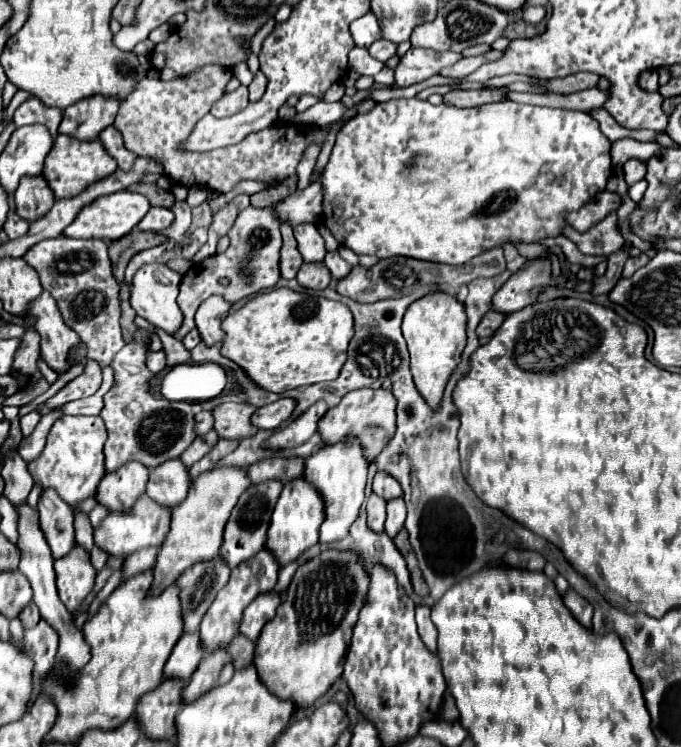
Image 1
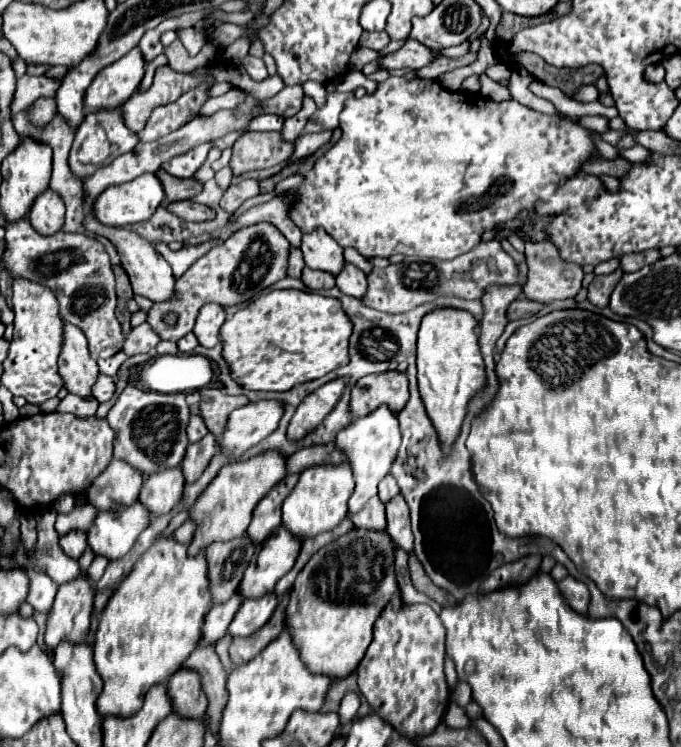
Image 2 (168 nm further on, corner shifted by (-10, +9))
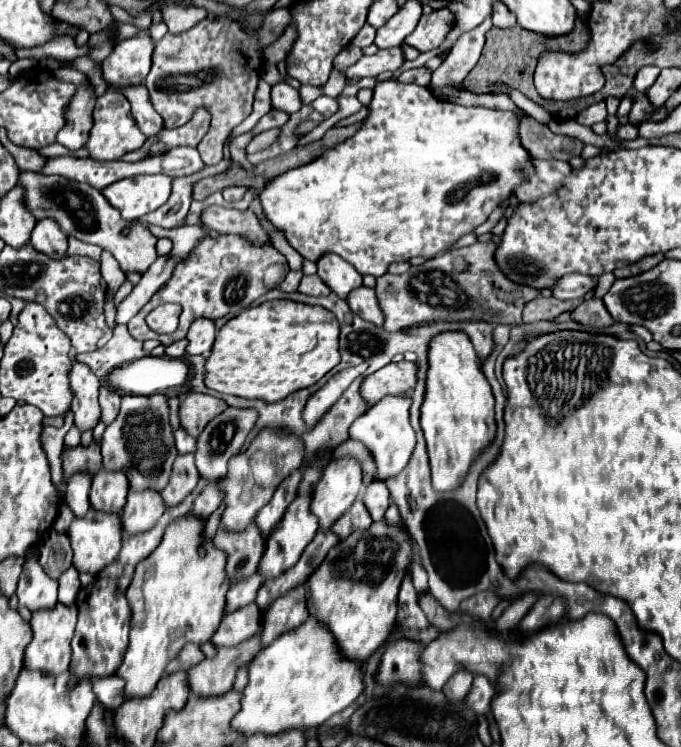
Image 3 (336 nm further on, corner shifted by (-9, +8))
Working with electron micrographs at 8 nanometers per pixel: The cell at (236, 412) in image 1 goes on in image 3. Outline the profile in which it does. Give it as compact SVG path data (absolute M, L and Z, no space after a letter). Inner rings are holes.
M189 393L189 397L185 401L181 401L179 405L179 421L181 427L191 435L197 437L197 433L201 433L201 429L213 419L217 417L227 405L211 395L201 395L201 393Z

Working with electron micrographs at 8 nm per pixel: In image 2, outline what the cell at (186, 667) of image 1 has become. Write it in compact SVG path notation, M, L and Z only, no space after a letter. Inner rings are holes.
M232 596L228 602L224 604L214 604L208 614L204 616L202 622L202 638L200 638L200 646L204 644L214 644L218 638L222 638L236 614L236 610L240 608L240 596Z

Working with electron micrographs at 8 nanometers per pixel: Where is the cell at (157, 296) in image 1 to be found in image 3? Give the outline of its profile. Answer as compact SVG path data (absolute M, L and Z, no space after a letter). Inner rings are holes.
M21 171L17 185L25 189L25 207L33 213L37 221L41 219L53 219L59 223L61 231L65 235L71 235L79 241L99 245L101 249L107 249L113 253L113 257L119 261L123 271L145 271L149 265L157 259L155 255L155 243L157 239L149 233L149 229L139 221L127 221L119 215L119 211L109 205L109 201L103 197L99 189L93 189L91 185L57 177L57 175L43 175L35 171Z

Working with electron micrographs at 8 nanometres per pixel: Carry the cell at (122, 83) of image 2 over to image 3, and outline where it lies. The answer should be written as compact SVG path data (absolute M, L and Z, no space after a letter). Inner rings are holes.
M147 29L119 41L113 47L113 53L101 63L105 81L109 81L113 89L143 83L151 67L151 53L153 39Z

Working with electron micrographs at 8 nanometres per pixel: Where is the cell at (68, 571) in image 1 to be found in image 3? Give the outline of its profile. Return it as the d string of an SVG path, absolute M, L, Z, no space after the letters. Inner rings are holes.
M57 603L53 609L35 611L31 615L31 619L29 619L29 625L31 625L31 631L33 631L33 639L25 649L23 669L43 671L47 675L61 675L63 671L67 671L69 669L69 657L71 657L69 641L73 639L75 623L77 623L77 609L65 607L61 603Z

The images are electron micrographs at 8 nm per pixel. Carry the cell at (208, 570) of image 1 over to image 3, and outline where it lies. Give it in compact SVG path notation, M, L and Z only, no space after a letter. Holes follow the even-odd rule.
M249 523L243 531L219 527L213 543L227 553L227 575L231 579L253 575L265 551L265 539L255 523Z

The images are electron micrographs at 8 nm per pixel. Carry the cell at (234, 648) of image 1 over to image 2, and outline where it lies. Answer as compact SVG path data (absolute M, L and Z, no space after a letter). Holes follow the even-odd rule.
M226 634L224 638L220 638L220 640L214 644L214 648L216 648L216 652L218 652L224 668L230 668L230 658L228 658L228 644L230 644L230 642L232 642L232 634Z

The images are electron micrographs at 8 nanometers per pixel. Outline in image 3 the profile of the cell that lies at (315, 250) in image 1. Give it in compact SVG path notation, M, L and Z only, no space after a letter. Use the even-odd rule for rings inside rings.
M325 255L317 263L317 275L325 281L325 285L341 299L347 299L347 295L363 285L363 277L349 265L345 259L337 255Z

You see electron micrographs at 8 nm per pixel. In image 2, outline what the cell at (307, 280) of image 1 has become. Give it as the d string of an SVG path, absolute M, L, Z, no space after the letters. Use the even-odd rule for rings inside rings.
M304 268L302 270L302 282L306 284L306 288L310 290L322 290L322 288L334 288L334 276L330 272L322 272L322 270L312 270L312 268Z

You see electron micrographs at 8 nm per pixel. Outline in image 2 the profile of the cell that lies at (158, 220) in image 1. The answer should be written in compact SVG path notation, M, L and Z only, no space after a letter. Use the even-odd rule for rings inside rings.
M182 200L182 202L172 202L166 206L168 212L172 212L174 216L182 218L182 220L190 220L190 222L204 222L214 218L214 210L210 210L208 206L196 204L192 200Z

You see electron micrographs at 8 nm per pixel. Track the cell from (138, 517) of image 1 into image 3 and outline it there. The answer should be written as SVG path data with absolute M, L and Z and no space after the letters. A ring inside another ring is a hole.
M89 509L89 513L85 517L75 519L69 525L67 537L69 537L71 549L73 549L73 567L79 573L97 575L105 565L109 565L113 561L113 557L117 557L117 551L121 547L123 533L119 527L119 515L117 513L97 513L97 509Z

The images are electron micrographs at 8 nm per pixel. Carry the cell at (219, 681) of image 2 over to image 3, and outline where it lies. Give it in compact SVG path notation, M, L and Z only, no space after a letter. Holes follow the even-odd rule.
M185 645L185 647L181 649L181 655L177 655L177 659L175 659L175 667L187 671L187 669L191 669L193 665L197 665L203 657L205 657L205 655L201 653L201 649L199 649L197 645Z

